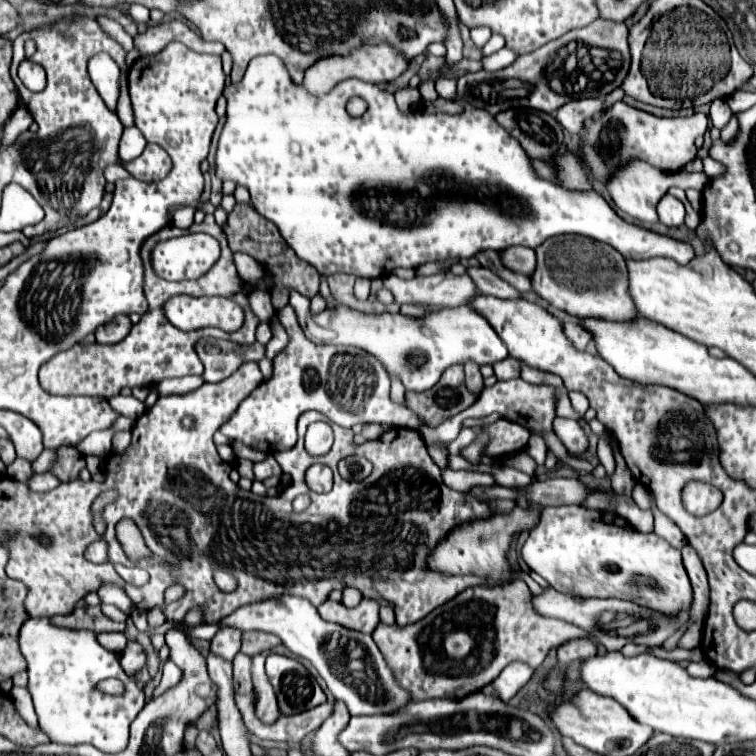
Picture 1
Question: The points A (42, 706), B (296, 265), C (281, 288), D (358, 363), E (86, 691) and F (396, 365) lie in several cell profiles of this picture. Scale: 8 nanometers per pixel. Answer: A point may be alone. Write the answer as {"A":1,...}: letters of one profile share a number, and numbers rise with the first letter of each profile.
{"A":1,"B":2,"C":2,"D":3,"E":1,"F":4}

